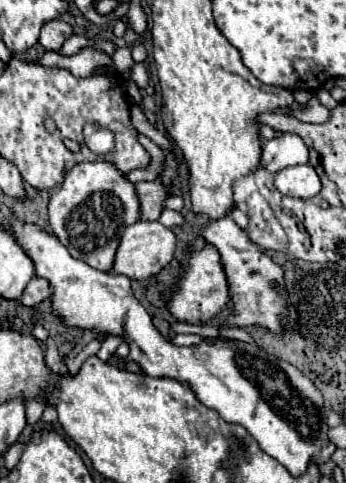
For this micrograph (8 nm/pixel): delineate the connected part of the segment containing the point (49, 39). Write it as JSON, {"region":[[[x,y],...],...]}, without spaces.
{"region":[[[54,19],[54,21],[46,21],[42,25],[38,41],[46,51],[58,51],[70,35],[72,35],[72,27],[62,19]]]}

